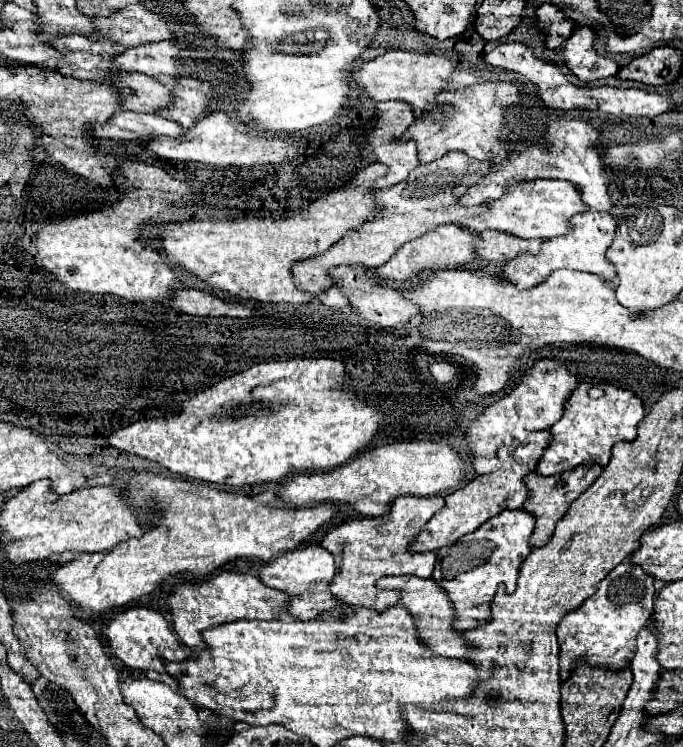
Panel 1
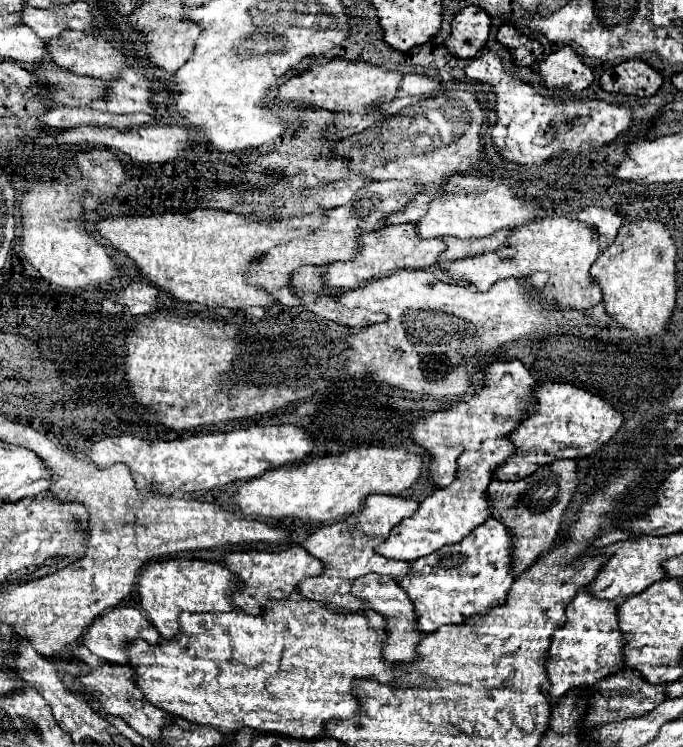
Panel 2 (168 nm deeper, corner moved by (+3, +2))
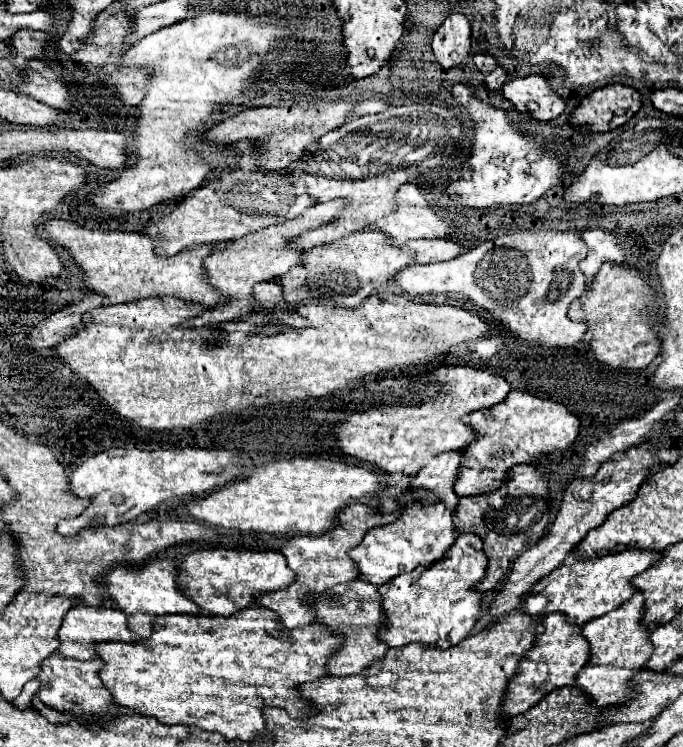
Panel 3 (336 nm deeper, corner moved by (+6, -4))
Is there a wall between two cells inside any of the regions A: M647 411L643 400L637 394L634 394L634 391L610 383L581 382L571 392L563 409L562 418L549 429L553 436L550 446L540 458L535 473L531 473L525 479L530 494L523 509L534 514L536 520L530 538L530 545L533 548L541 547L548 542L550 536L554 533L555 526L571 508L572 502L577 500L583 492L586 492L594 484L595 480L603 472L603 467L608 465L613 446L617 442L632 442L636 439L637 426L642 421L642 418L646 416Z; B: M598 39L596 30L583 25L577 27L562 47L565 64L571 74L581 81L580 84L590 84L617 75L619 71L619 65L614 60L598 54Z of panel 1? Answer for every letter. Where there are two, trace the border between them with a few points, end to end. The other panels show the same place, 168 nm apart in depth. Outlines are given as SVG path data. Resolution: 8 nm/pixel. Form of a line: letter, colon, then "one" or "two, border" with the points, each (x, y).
A: two, border (603, 466), (598, 463), (579, 463), (555, 474), (535, 473)
B: one

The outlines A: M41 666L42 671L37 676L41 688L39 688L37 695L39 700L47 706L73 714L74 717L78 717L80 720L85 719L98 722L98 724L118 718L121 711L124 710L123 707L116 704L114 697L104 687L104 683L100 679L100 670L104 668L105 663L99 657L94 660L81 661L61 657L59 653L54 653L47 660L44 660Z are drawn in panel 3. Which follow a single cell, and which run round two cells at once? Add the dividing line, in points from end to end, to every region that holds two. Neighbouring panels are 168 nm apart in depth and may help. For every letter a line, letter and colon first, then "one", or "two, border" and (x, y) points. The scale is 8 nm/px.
A: one

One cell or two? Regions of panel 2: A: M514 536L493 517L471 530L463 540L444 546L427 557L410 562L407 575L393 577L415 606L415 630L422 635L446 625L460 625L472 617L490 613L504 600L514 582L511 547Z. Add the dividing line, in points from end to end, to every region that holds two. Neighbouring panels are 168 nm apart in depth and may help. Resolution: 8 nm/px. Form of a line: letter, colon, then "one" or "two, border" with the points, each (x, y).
A: one

